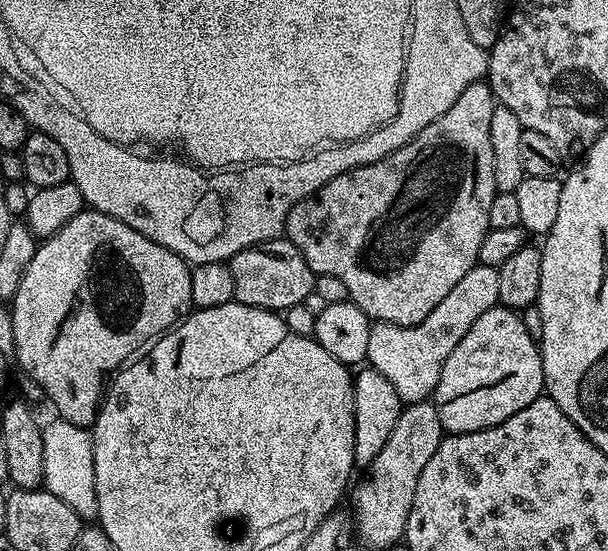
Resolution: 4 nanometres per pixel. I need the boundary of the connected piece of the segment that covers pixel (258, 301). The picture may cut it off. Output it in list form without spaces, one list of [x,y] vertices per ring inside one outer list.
[[[286,238],[264,240],[252,248],[243,248],[232,256],[228,269],[234,276],[235,303],[251,308],[283,310],[305,303],[314,292],[314,273],[306,266],[306,258]]]

